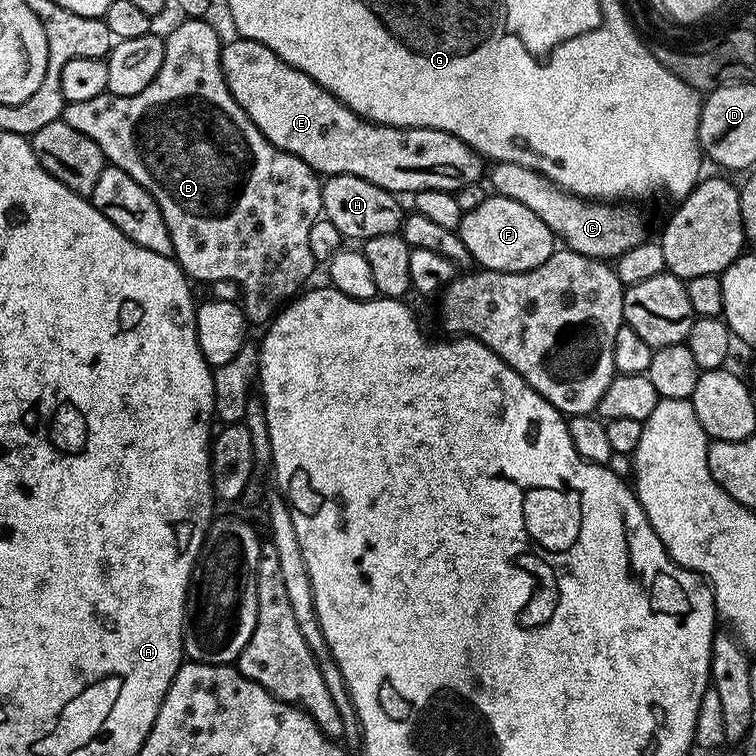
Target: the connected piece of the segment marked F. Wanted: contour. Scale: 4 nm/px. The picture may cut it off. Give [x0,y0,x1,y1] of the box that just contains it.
[458,194,558,272]

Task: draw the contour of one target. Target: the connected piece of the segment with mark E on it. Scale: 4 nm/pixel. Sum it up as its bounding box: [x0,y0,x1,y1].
[220,38,486,194]

